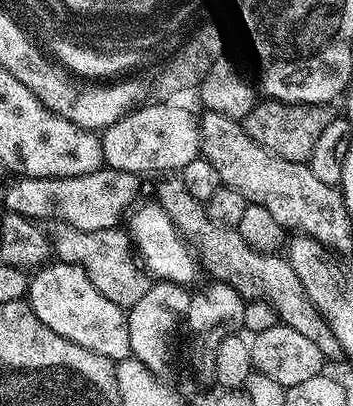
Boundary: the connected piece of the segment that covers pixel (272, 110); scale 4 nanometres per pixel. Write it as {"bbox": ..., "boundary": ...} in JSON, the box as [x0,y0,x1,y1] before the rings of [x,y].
{"bbox":[241,100,336,163],"boundary":[[[258,100],[241,119],[246,134],[256,140],[268,152],[280,156],[284,160],[309,163],[312,148],[316,148],[316,140],[324,133],[324,128],[336,116],[329,105],[320,102],[278,102],[275,100]]]}

